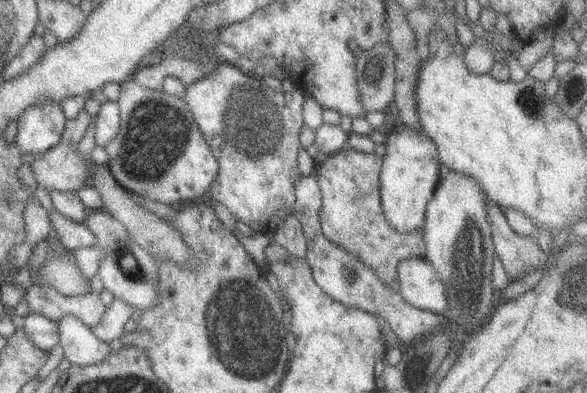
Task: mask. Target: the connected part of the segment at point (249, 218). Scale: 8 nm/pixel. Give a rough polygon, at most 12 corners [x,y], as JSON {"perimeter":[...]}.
{"perimeter":[[223,61],[182,100],[205,198],[269,239],[292,214],[303,95]]}

